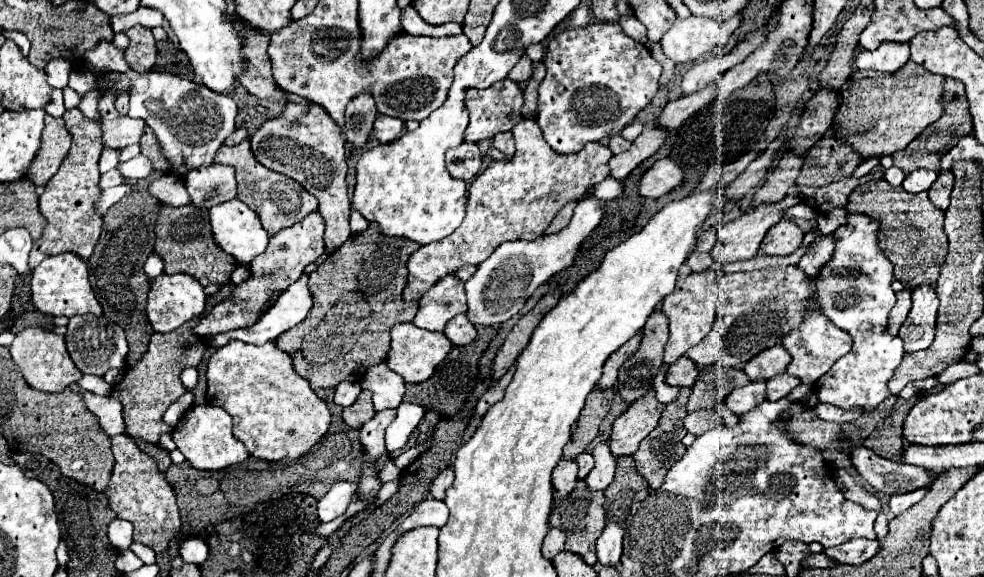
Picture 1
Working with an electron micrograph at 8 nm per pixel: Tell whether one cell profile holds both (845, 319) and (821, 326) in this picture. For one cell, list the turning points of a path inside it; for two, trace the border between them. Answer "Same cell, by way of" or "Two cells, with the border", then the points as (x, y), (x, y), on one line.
Two cells, with the border (818, 308), (840, 329), (849, 333), (853, 339), (852, 350), (846, 356), (840, 357), (834, 363), (834, 366), (825, 375), (822, 375), (818, 381)

